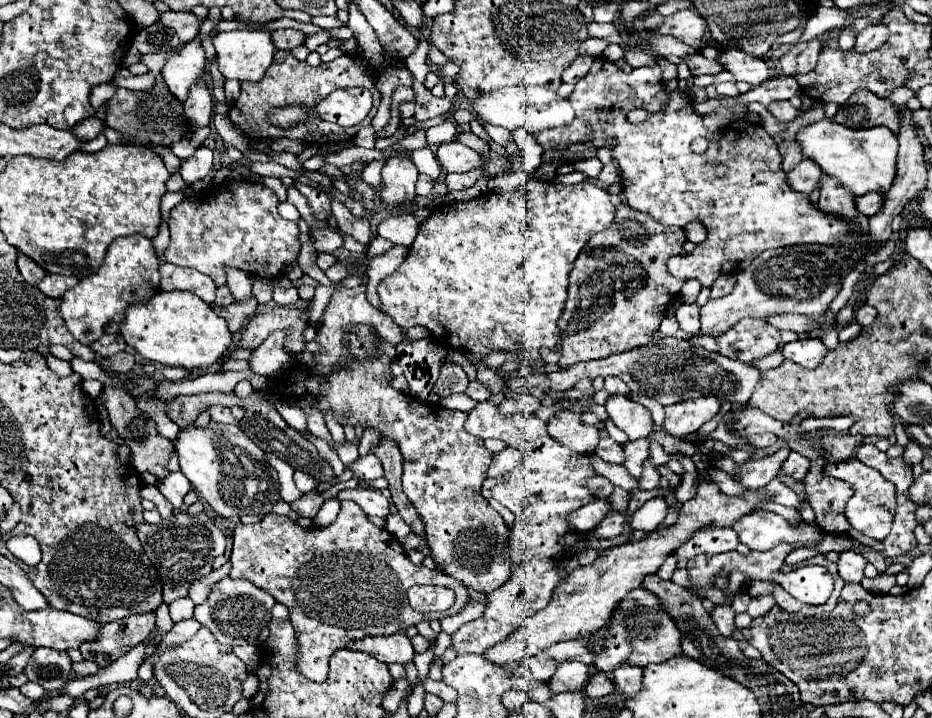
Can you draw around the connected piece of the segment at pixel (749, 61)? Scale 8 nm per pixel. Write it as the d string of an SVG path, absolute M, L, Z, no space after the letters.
M736 48L734 50L726 50L718 58L718 62L724 64L734 74L736 80L744 80L752 88L764 84L770 78L770 68L768 68L768 64L762 58L748 56L744 52L736 50Z

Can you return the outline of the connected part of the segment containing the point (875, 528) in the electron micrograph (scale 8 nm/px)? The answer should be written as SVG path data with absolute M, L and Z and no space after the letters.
M850 458L846 462L836 462L836 464L826 464L826 472L834 478L840 478L844 482L848 482L854 490L852 494L852 500L848 500L846 504L846 516L848 516L848 522L864 532L866 536L872 536L876 540L884 538L888 532L890 532L890 526L892 526L892 518L895 515L896 509L896 486L886 480L878 470L874 468L868 468L866 464L860 464L860 460L856 458Z

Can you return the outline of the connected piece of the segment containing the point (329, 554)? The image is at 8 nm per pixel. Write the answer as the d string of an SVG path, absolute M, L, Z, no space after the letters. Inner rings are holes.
M352 500L342 502L336 522L326 528L302 528L288 516L278 514L266 514L256 524L236 524L230 564L232 578L244 578L264 588L276 602L288 606L300 644L298 668L316 682L326 680L328 660L336 650L368 636L404 632L422 620L454 616L470 600L466 586L452 576L426 566L414 566L400 542L390 532L374 526ZM416 584L448 586L456 592L456 602L446 612L414 612L406 592Z

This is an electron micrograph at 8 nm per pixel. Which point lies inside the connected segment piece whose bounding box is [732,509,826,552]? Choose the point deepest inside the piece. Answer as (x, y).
(760, 530)

